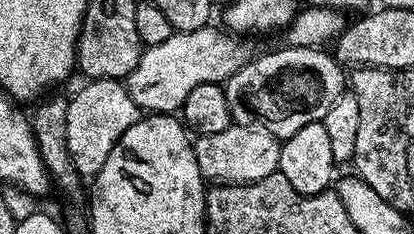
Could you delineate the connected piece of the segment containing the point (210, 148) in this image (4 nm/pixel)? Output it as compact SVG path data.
M232 123L217 134L205 134L194 141L197 166L204 181L215 184L248 184L279 171L280 137L260 128Z

